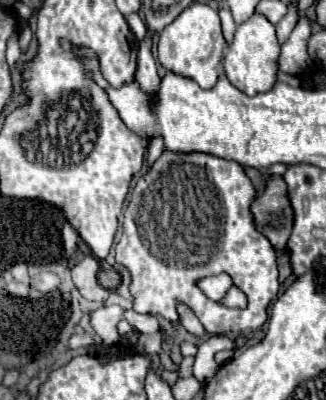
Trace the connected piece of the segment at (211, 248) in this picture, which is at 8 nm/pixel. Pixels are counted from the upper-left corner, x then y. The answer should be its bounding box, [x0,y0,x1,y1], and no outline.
[116,152,278,336]

